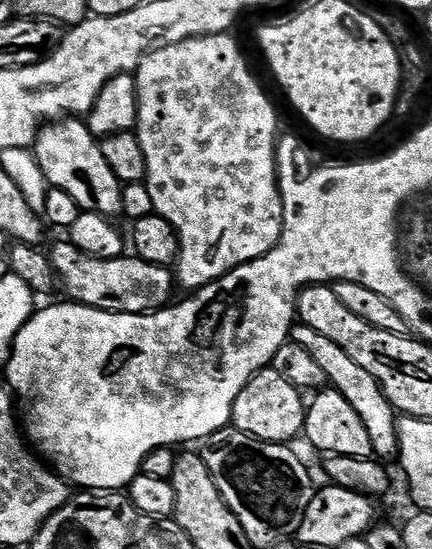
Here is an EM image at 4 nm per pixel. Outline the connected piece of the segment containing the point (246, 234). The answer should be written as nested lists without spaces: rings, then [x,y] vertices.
[[[230,32],[214,33],[208,37],[194,37],[185,39],[181,43],[163,43],[151,50],[144,57],[139,68],[133,76],[137,95],[139,96],[139,123],[137,132],[141,151],[145,151],[147,164],[147,197],[151,200],[150,208],[158,217],[165,219],[175,231],[175,239],[179,243],[179,259],[173,269],[177,274],[180,286],[184,285],[187,291],[203,289],[209,283],[219,281],[227,273],[234,273],[264,257],[273,246],[281,239],[283,230],[283,200],[279,194],[279,164],[275,162],[277,142],[280,140],[279,117],[275,114],[275,105],[267,98],[265,90],[259,86],[257,78],[251,74],[243,53],[239,50],[237,42],[231,38]]]

